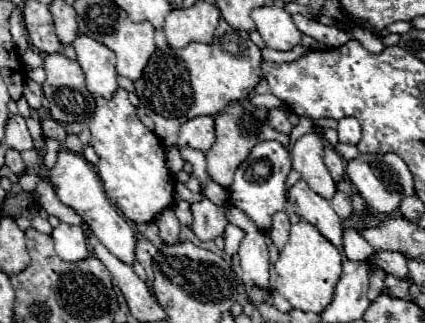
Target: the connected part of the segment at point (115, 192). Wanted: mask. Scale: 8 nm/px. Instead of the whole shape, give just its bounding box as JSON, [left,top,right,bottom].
[89,89,175,223]

